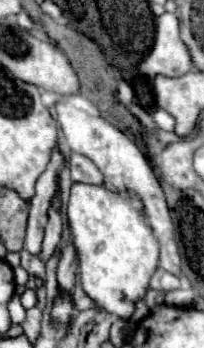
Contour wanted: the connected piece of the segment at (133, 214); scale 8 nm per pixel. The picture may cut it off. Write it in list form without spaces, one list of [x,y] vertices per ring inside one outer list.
[[[72,183],[70,197],[68,197],[68,233],[70,241],[76,247],[78,253],[78,267],[80,267],[80,279],[82,287],[88,293],[90,299],[108,313],[128,319],[134,311],[134,301],[144,299],[148,281],[152,273],[158,267],[158,239],[148,225],[146,213],[142,211],[142,201],[132,191],[110,191],[102,185],[86,185],[86,183]]]

